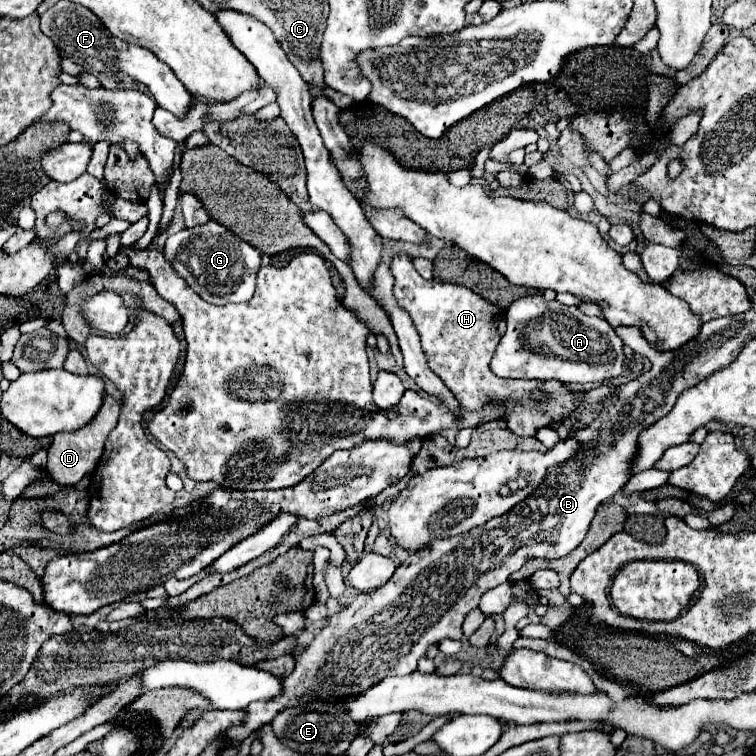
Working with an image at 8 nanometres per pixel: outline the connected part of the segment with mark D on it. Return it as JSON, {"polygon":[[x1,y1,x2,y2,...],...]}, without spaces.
{"polygon":[[111,395,105,397,101,411,95,415,95,419,85,425,81,431,71,431,71,433,57,433,49,445,49,463,47,463,47,473,61,485,75,485,81,481,83,475,91,473,97,467,97,461,101,459,103,453,103,443,109,435,109,431,117,425,121,403,115,401]]}

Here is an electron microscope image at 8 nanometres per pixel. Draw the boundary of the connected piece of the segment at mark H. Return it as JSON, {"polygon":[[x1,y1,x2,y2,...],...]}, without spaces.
{"polygon":[[395,253,389,269,395,277,395,299,399,299,399,305,409,313,419,331,427,365,467,411,479,409,485,401,503,401,509,409,509,429,515,435,531,437,537,427,551,425,555,419,567,417,575,409,575,393,579,391,565,389,559,381,501,379,489,369,495,347,505,333,503,309,487,303,467,287,423,279,407,253]]}

